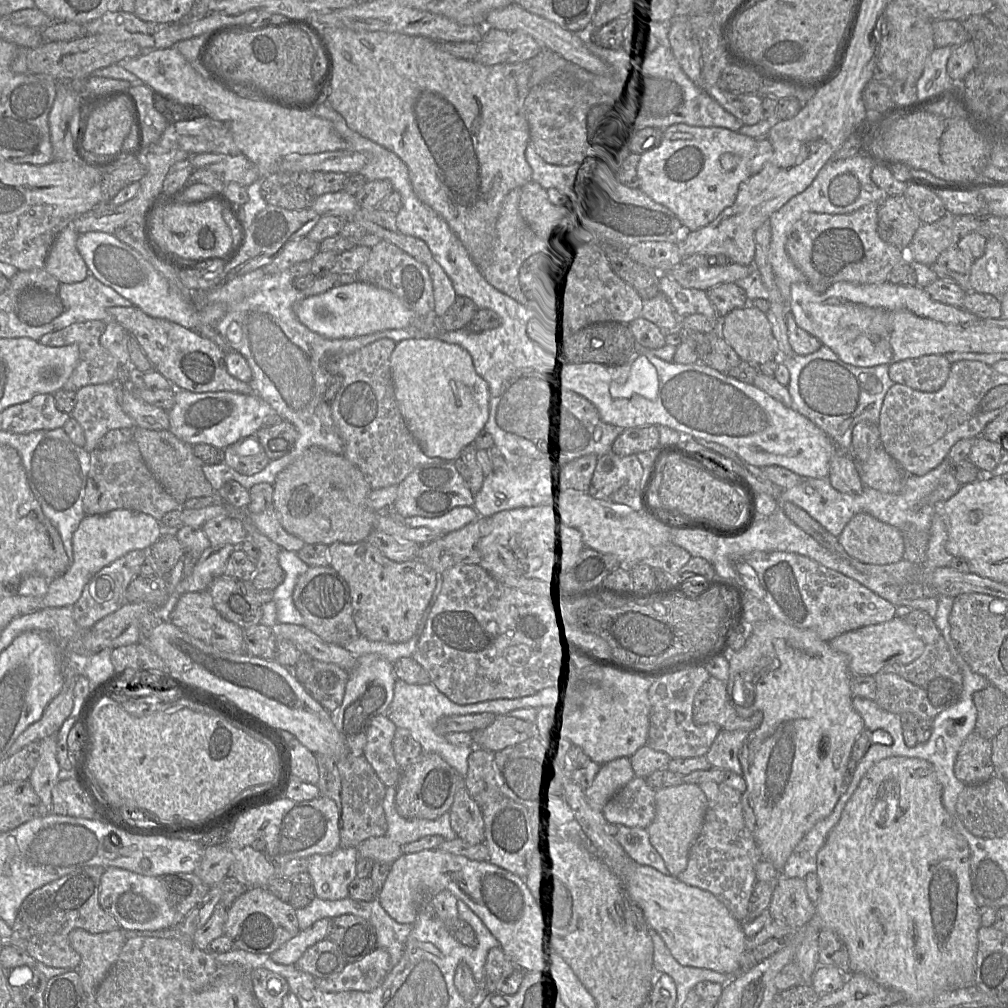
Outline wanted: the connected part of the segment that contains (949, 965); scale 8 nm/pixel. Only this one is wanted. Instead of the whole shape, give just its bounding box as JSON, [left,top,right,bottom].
[805,757,981,1003]

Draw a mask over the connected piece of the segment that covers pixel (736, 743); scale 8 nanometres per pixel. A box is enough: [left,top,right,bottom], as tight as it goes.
[705,730,750,775]

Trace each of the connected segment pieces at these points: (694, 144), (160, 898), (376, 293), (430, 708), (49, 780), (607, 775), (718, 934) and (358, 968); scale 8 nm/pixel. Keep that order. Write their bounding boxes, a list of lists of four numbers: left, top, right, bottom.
[[638,124,756,231],[99,867,185,931],[294,282,439,339],[386,679,570,778],[29,734,61,815],[586,757,634,811],[613,856,747,977],[316,948,391,992]]

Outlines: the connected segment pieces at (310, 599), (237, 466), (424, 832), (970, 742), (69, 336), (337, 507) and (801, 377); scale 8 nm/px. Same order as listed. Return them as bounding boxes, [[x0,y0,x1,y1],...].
[[293,566,360,647],[222,434,270,476],[383,787,458,846],[954,731,994,785],[39,321,118,392],[273,446,377,544],[780,346,894,453]]

